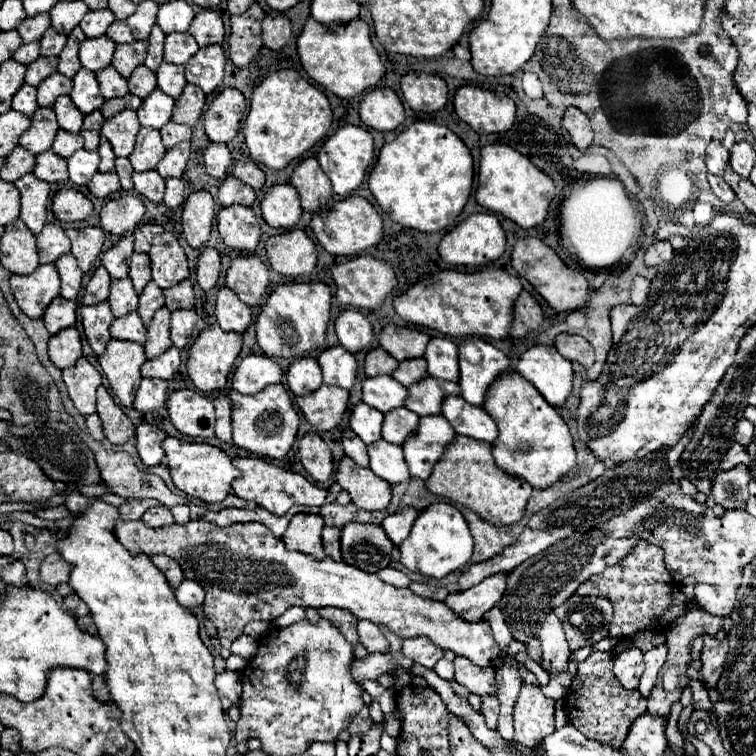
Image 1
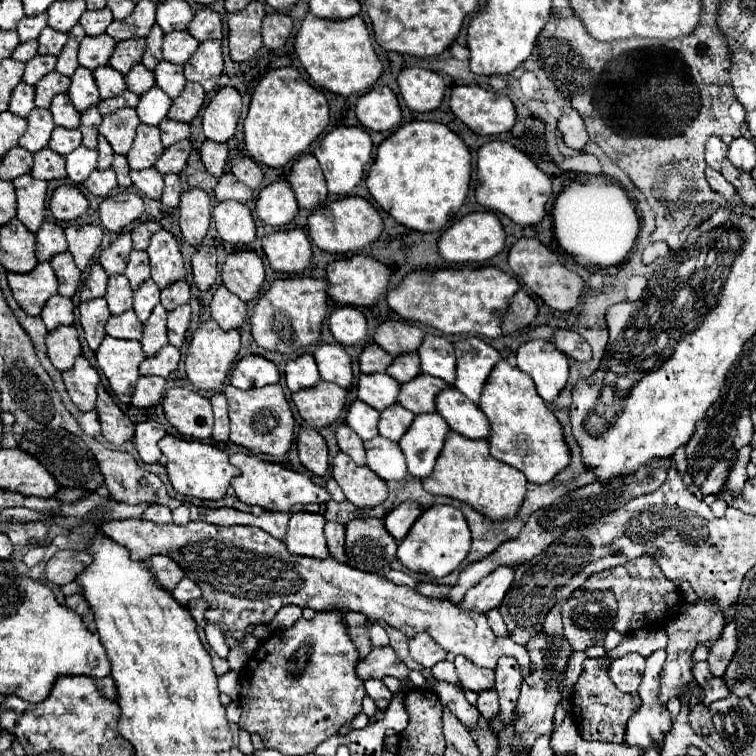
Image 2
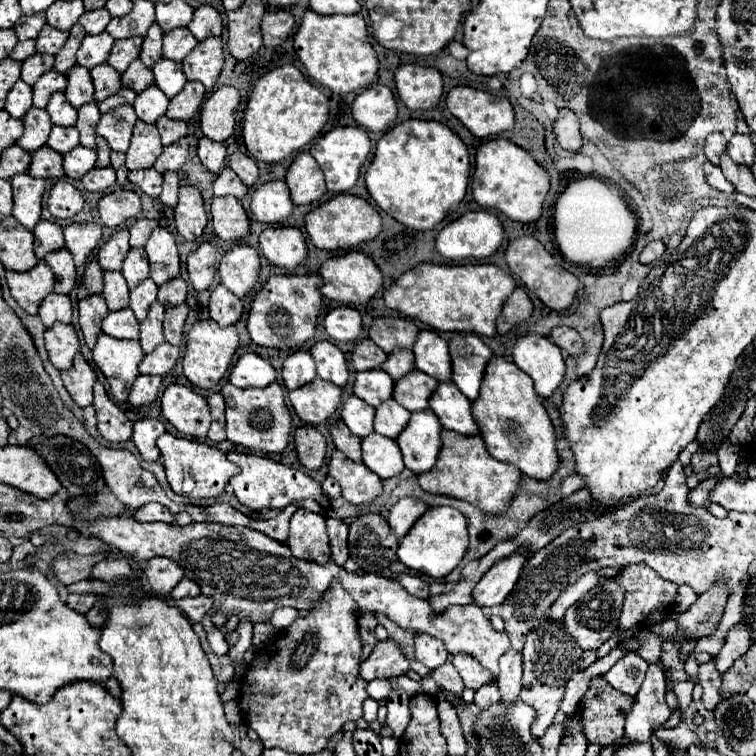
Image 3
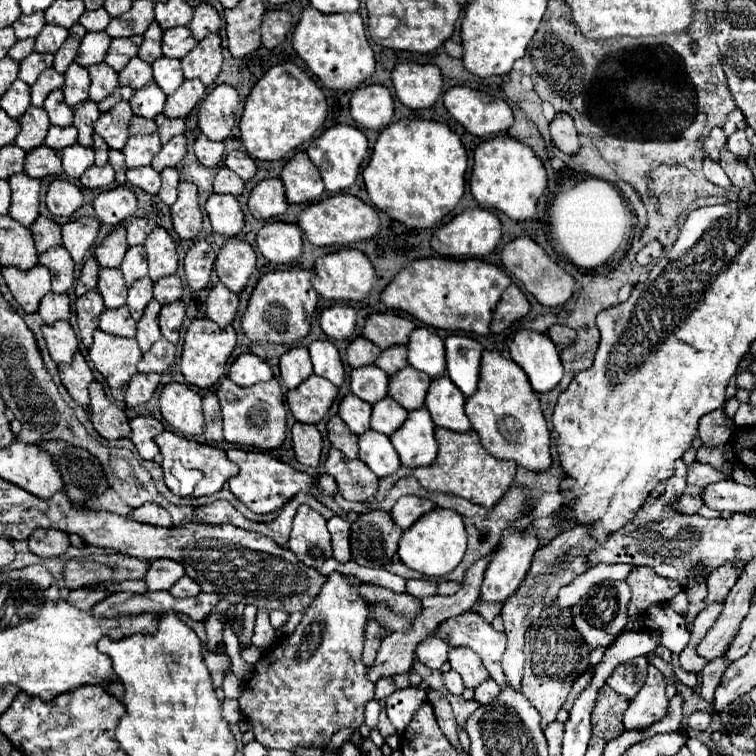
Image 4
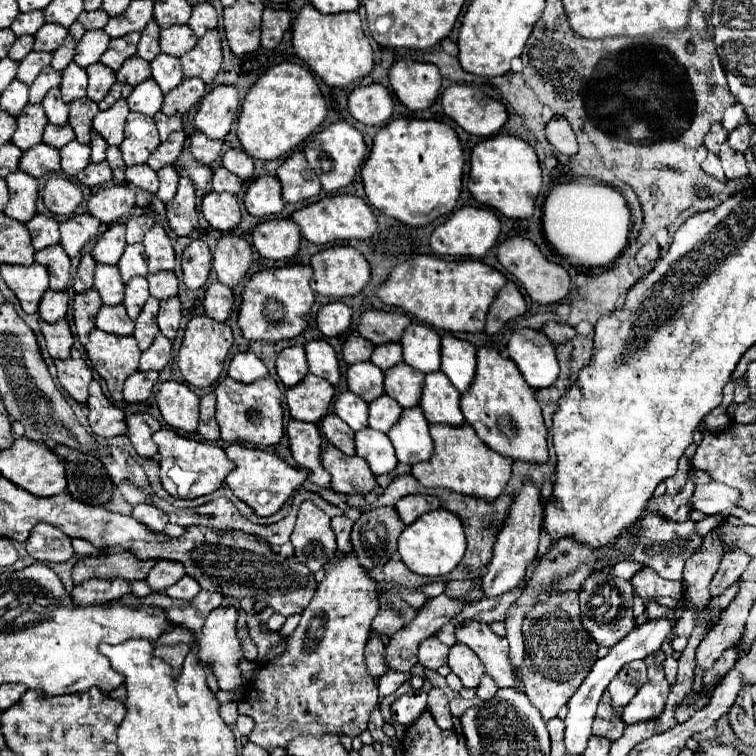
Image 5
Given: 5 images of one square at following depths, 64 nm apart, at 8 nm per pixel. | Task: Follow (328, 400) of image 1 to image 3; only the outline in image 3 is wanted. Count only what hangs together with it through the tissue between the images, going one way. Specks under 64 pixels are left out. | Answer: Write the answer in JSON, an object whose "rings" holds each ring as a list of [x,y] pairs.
{"rings":[[[318,376],[312,380],[312,384],[304,384],[302,388],[292,390],[288,398],[304,424],[318,426],[326,422],[342,402],[342,388]]]}

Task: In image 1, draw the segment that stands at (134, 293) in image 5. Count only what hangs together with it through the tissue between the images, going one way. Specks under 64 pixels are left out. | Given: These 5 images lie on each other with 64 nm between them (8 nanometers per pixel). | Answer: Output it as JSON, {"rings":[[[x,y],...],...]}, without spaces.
{"rings":[[[150,280],[146,284],[146,288],[140,294],[140,302],[138,302],[138,314],[142,318],[142,322],[148,326],[148,322],[152,320],[152,312],[156,312],[156,308],[164,306],[164,294],[162,290]]]}

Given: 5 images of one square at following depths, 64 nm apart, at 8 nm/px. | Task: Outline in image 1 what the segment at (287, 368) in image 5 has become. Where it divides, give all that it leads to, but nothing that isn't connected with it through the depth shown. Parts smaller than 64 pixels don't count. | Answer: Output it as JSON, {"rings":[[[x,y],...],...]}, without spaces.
{"rings":[[[306,356],[306,358],[294,360],[288,368],[286,380],[288,380],[288,388],[296,396],[304,396],[304,394],[314,392],[322,384],[322,372],[320,372],[316,358]]]}

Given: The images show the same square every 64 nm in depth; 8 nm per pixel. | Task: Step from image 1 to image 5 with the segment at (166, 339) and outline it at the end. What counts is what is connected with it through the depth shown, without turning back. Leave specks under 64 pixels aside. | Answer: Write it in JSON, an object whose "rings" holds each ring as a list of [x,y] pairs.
{"rings":[[[148,298],[140,316],[136,318],[136,328],[132,334],[136,338],[140,350],[146,350],[152,344],[152,340],[156,338],[156,334],[160,332],[158,324],[156,324],[156,312],[158,312],[158,300]]]}

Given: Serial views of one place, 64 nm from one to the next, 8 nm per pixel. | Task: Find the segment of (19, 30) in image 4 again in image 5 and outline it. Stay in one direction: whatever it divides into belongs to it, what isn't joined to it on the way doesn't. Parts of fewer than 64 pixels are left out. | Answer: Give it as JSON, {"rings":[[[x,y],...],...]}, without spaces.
{"rings":[[[32,10],[32,12],[26,12],[26,14],[18,14],[10,28],[16,36],[24,36],[24,34],[34,36],[42,24],[44,24],[42,10]]]}

